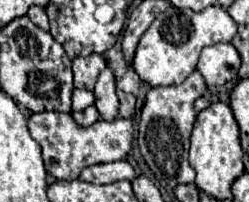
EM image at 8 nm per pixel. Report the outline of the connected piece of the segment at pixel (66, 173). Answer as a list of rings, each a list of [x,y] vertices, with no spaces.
[[[43,111],[43,113],[33,113],[29,117],[29,131],[31,131],[31,137],[39,141],[39,145],[43,145],[45,169],[53,177],[63,181],[77,179],[83,167],[125,159],[133,143],[131,119],[115,119],[115,121],[99,119],[91,127],[77,127],[77,123],[71,119],[69,113],[63,115],[55,111]]]

